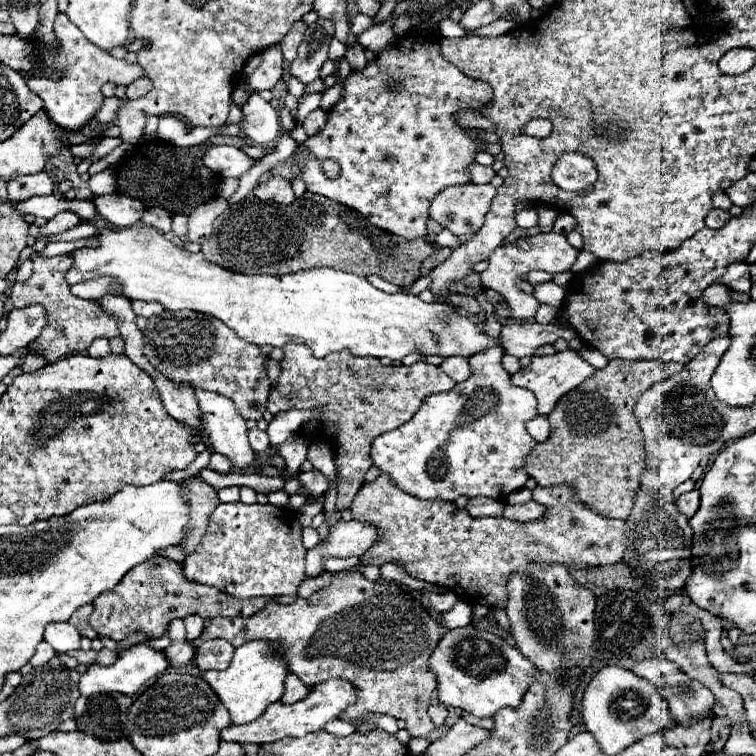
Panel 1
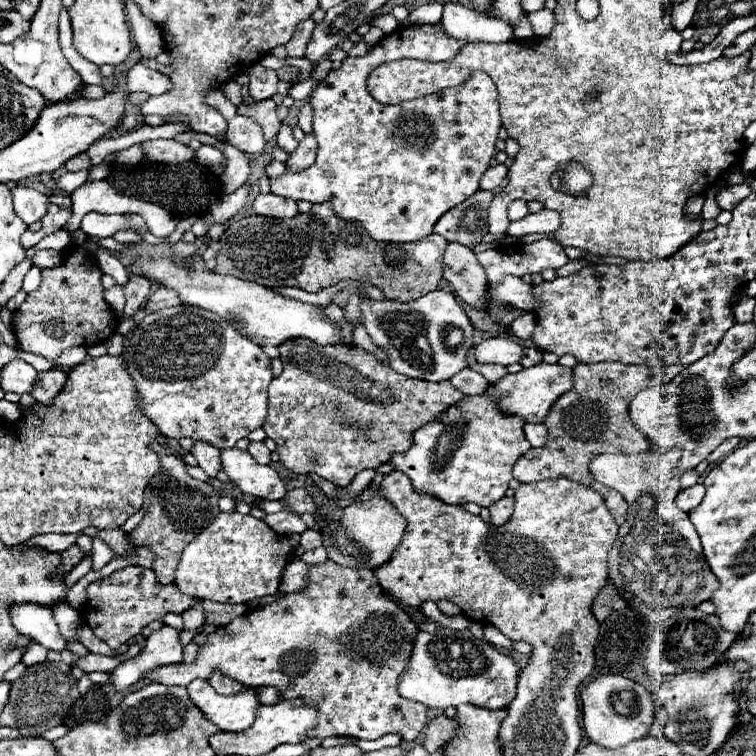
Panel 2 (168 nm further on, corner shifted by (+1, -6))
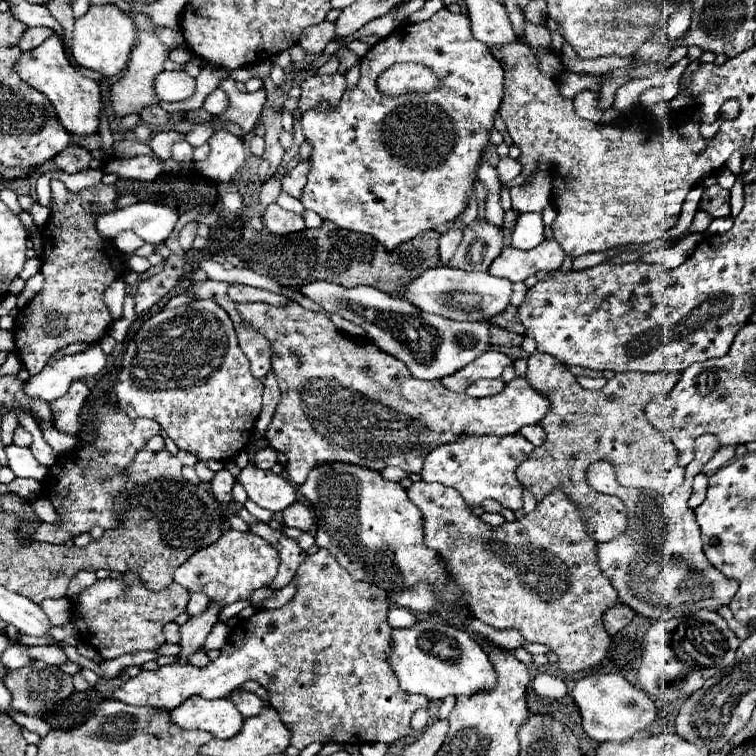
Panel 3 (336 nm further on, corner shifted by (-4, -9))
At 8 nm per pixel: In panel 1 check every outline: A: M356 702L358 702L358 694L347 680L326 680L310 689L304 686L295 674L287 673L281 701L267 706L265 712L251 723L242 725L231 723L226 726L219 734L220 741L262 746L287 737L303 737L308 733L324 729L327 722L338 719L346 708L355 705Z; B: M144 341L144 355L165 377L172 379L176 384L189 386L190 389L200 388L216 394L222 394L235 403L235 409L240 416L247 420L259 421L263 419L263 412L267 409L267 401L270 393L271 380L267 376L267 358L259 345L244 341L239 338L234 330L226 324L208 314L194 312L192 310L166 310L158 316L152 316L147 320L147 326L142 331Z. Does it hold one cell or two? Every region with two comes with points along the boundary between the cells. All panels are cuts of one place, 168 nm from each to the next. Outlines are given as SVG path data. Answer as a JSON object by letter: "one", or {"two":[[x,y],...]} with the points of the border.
{"A":{"two":[[309,688],[306,695],[297,701],[289,704],[280,701]]},"B":"one"}

